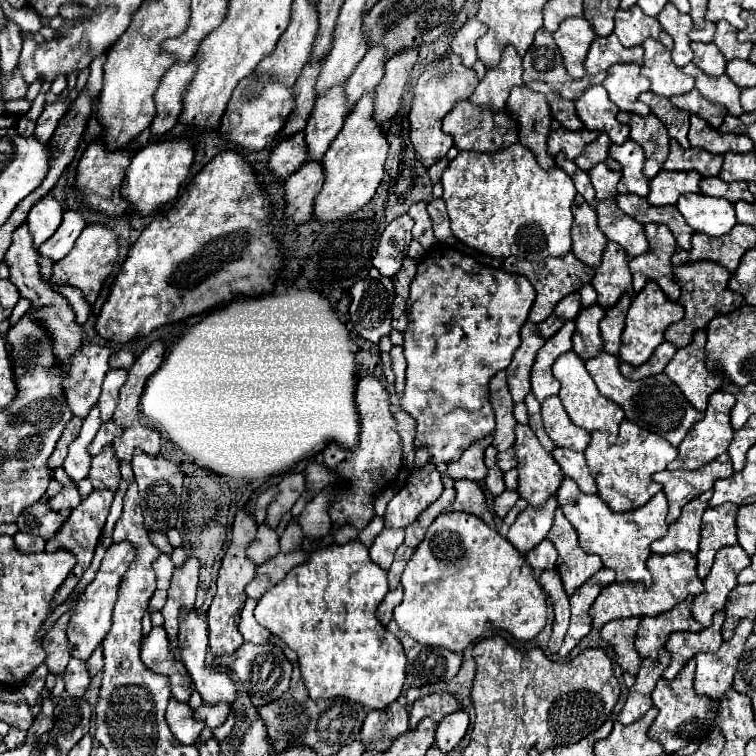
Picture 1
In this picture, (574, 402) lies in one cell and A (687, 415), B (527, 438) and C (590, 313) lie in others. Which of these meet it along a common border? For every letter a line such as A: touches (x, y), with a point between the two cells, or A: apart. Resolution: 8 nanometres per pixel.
A: touches (601, 392)
B: apart
C: touches (578, 355)

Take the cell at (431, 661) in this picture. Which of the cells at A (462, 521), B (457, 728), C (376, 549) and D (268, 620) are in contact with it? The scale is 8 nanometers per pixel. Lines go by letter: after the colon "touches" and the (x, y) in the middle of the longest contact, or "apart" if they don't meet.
A: touches (420, 642)
B: apart
C: apart
D: touches (403, 649)

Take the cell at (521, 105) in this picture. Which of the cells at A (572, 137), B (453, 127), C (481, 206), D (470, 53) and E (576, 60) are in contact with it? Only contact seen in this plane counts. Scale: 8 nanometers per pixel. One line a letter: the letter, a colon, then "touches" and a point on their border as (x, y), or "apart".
A: touches (547, 140)
B: touches (514, 120)
C: touches (535, 156)
D: apart
E: apart

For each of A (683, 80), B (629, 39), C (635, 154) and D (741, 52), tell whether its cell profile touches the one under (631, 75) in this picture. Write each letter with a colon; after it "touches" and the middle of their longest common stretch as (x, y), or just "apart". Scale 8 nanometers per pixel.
A: touches (646, 77)
B: apart
C: apart
D: apart

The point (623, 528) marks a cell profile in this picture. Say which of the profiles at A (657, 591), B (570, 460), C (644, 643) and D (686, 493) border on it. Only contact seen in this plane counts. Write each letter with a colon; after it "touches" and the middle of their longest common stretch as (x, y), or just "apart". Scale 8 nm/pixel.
A: touches (640, 581)
B: touches (578, 487)
C: apart
D: touches (667, 505)

